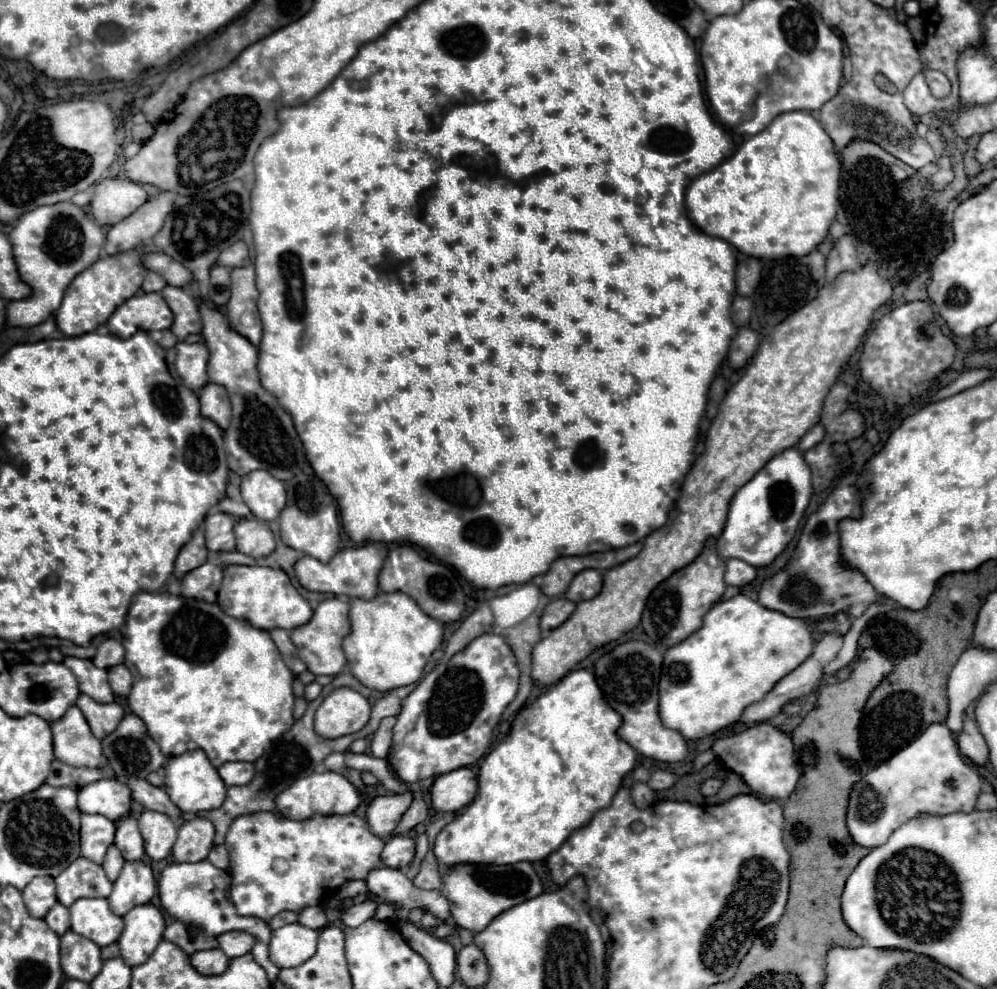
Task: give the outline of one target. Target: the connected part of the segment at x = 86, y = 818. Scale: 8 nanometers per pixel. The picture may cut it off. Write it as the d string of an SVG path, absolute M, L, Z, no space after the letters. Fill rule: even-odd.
M81 814L81 856L83 858L101 864L107 848L113 844L113 836L115 836L115 822L99 814Z

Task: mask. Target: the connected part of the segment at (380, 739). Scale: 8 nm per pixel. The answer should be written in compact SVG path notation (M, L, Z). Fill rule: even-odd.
M383 718L377 732L371 738L371 754L375 758L387 758L391 748L391 730L395 726L395 718Z

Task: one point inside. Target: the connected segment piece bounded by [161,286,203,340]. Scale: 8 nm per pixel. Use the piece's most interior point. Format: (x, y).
(187, 321)

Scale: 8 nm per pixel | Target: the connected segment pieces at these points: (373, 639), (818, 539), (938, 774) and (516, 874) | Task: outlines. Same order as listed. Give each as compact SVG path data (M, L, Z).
M379 592L371 600L351 598L349 604L351 630L343 638L343 650L353 676L379 692L417 682L431 654L441 646L441 624L427 616L405 592Z
M855 474L841 478L839 486L829 494L821 508L807 518L795 554L787 566L761 584L757 598L759 604L793 618L821 620L837 612L847 612L851 618L859 618L877 600L877 594L865 576L847 568L839 554L839 534L835 532L837 522L843 518L861 516L859 488L855 486L855 480Z
M931 724L915 742L867 772L853 786L846 814L847 828L859 846L875 848L885 844L899 826L921 812L971 812L979 790L981 778L977 770L961 758L951 730L945 724Z
M517 862L511 866L483 866L483 864L459 864L449 870L441 870L443 874L443 892L451 902L451 914L459 928L481 932L489 926L489 922L501 912L531 900L543 892L541 880L535 874L529 862Z

